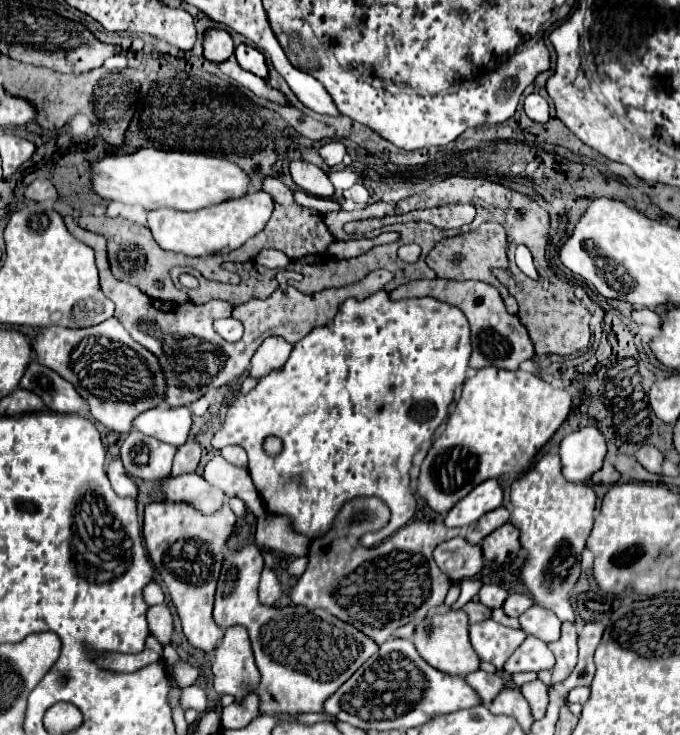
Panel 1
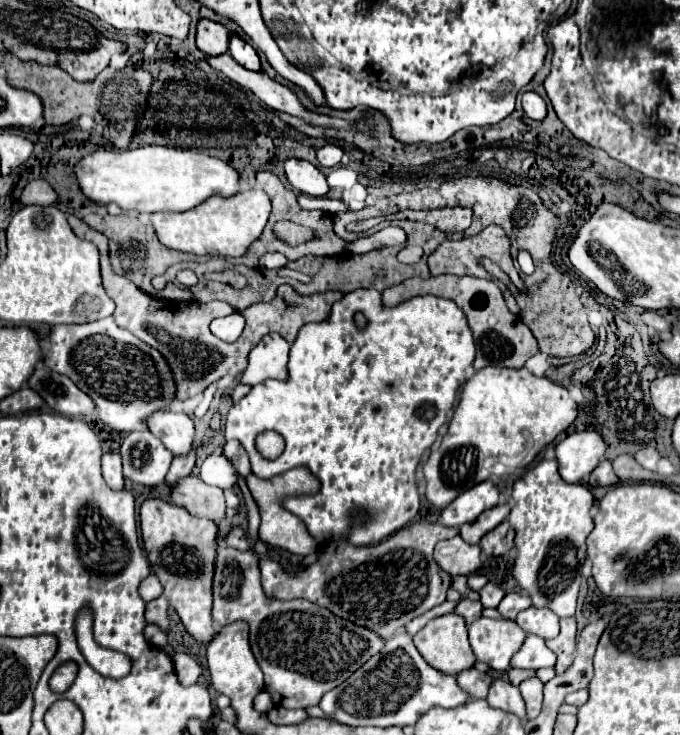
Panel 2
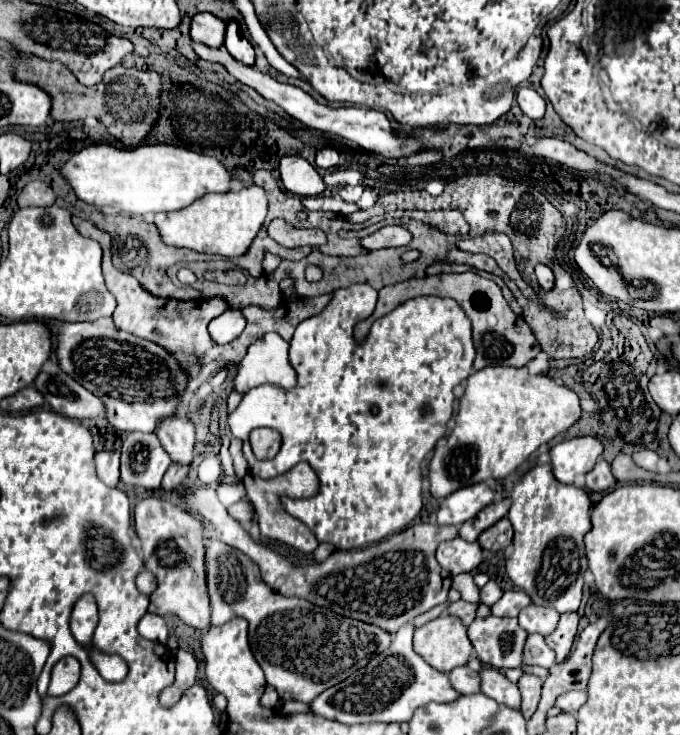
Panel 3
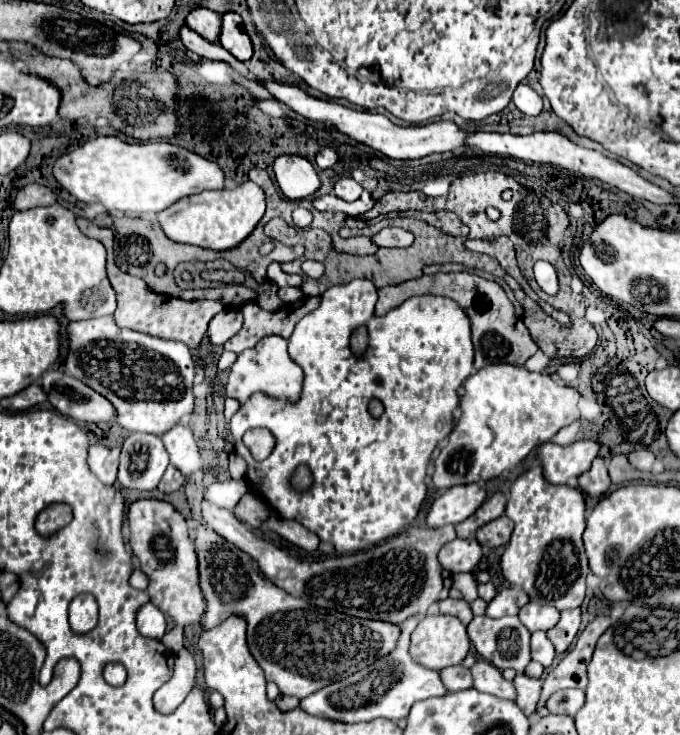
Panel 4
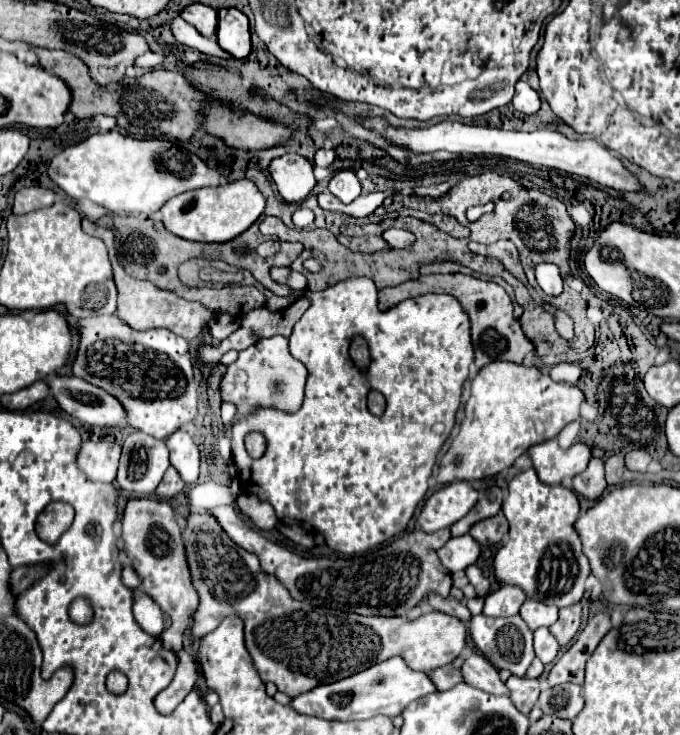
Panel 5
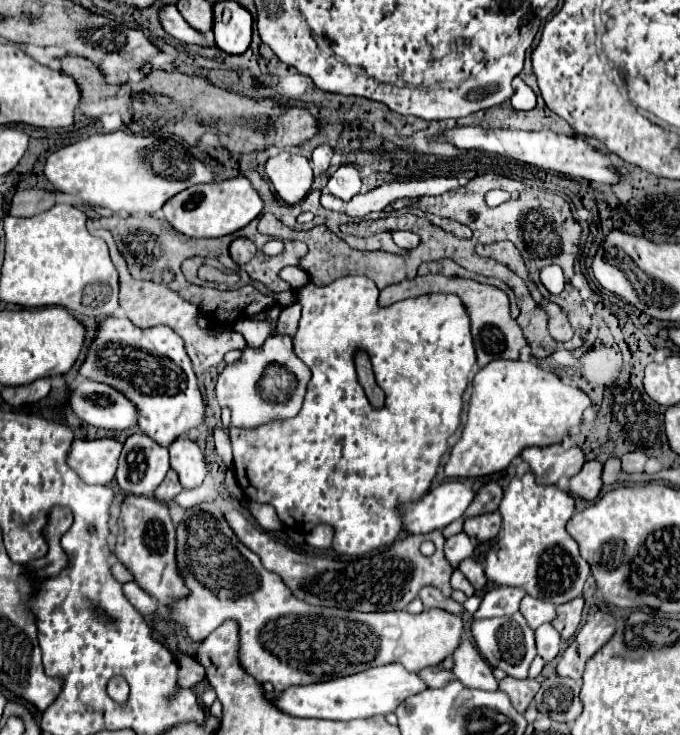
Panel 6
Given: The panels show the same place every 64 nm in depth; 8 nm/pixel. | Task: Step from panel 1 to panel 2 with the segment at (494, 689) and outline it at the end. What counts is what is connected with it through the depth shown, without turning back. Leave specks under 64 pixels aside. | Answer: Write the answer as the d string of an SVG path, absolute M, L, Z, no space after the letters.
M476 668L472 670L464 670L456 676L456 680L460 680L460 686L472 696L472 698L486 698L488 690L494 682L494 678L490 674L478 672Z

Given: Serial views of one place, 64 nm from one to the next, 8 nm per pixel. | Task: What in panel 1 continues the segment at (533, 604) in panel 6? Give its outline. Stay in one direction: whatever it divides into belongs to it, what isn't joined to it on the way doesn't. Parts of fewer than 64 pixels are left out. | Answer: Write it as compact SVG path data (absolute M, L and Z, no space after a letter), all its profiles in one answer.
M534 604L532 608L528 608L520 616L520 624L522 624L522 630L526 634L536 636L536 638L544 640L546 644L548 642L556 642L560 638L560 626L562 626L562 622L558 620L558 616L552 610L542 608L538 604Z

